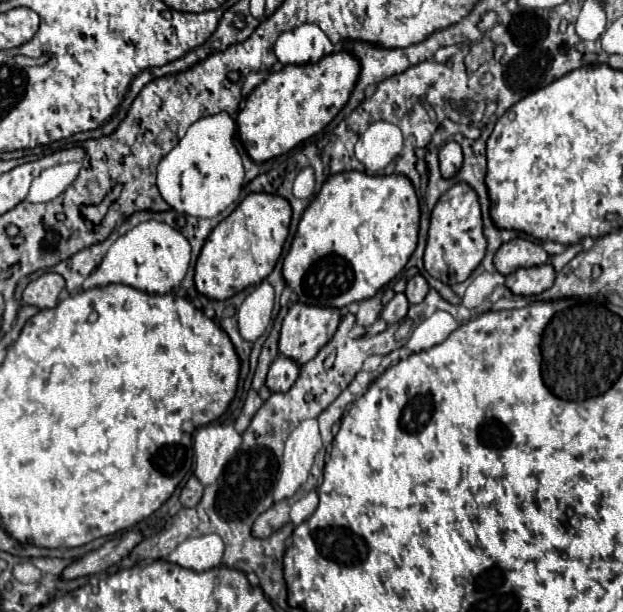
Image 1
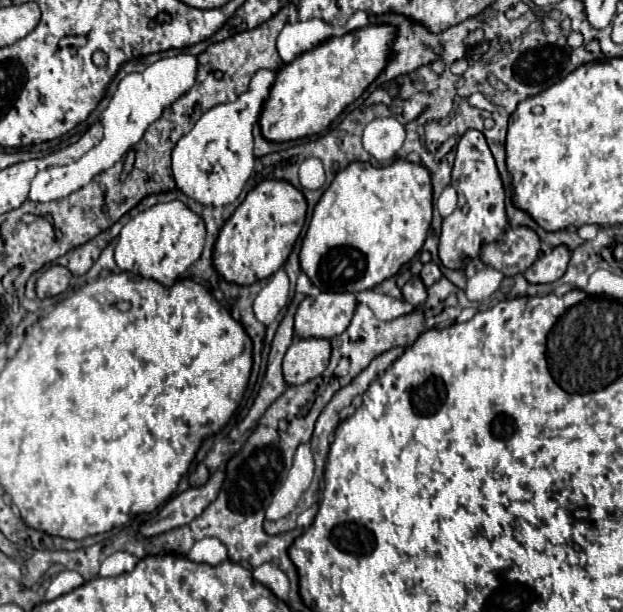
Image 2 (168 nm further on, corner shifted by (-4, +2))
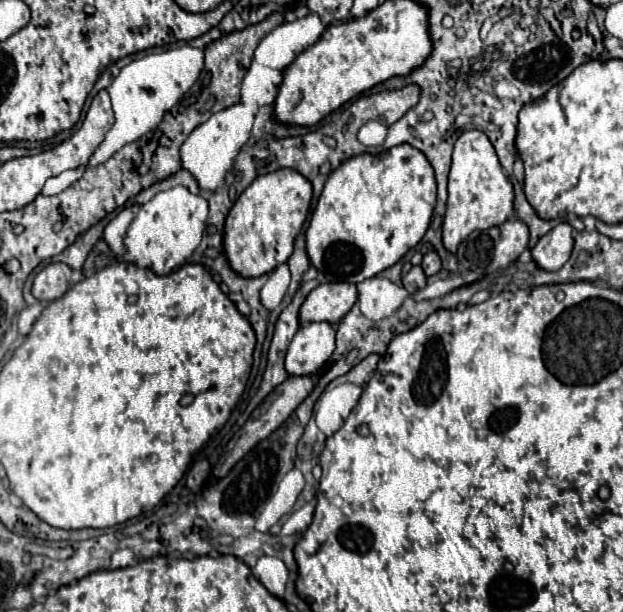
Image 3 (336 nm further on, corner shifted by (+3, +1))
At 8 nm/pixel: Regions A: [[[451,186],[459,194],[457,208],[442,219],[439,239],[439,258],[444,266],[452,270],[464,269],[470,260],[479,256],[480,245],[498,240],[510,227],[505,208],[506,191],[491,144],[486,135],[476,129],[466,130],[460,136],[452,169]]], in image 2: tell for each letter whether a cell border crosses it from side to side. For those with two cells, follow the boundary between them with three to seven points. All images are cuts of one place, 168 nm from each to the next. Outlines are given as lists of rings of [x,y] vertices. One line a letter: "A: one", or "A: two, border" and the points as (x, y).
A: one

